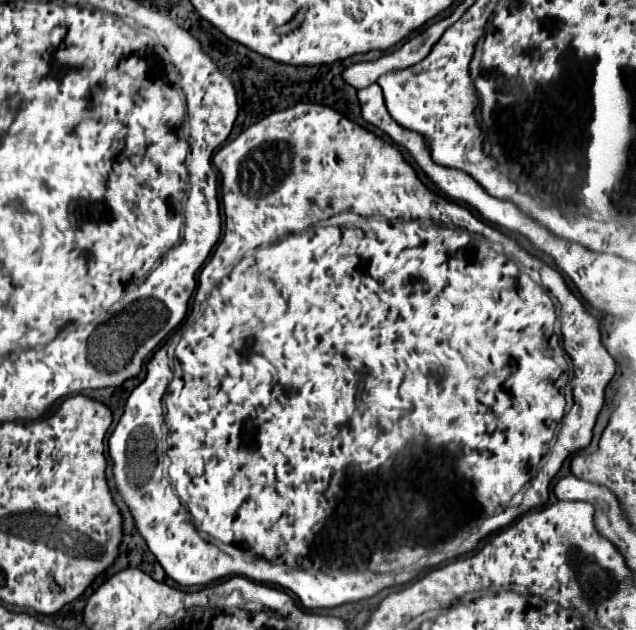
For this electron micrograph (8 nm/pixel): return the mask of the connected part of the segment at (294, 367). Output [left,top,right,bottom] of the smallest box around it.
[108,103,616,609]

